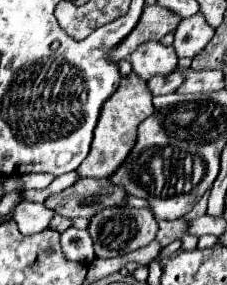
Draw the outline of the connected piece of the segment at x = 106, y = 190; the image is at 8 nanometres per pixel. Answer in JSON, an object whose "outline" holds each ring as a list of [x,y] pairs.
{"outline":[[[79,179],[61,193],[47,197],[47,207],[59,214],[49,227],[61,233],[71,225],[71,221],[65,217],[93,217],[103,207],[123,205],[125,195],[125,191],[111,185],[107,179]]]}

